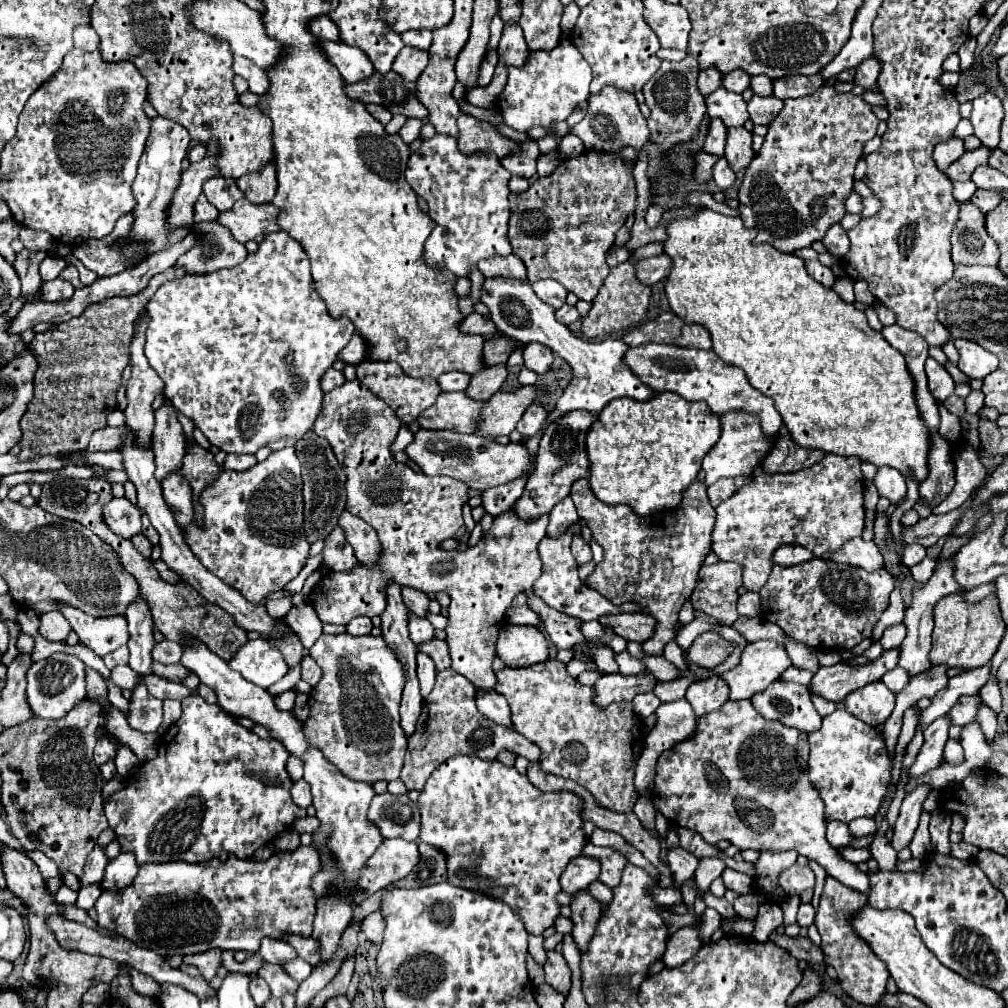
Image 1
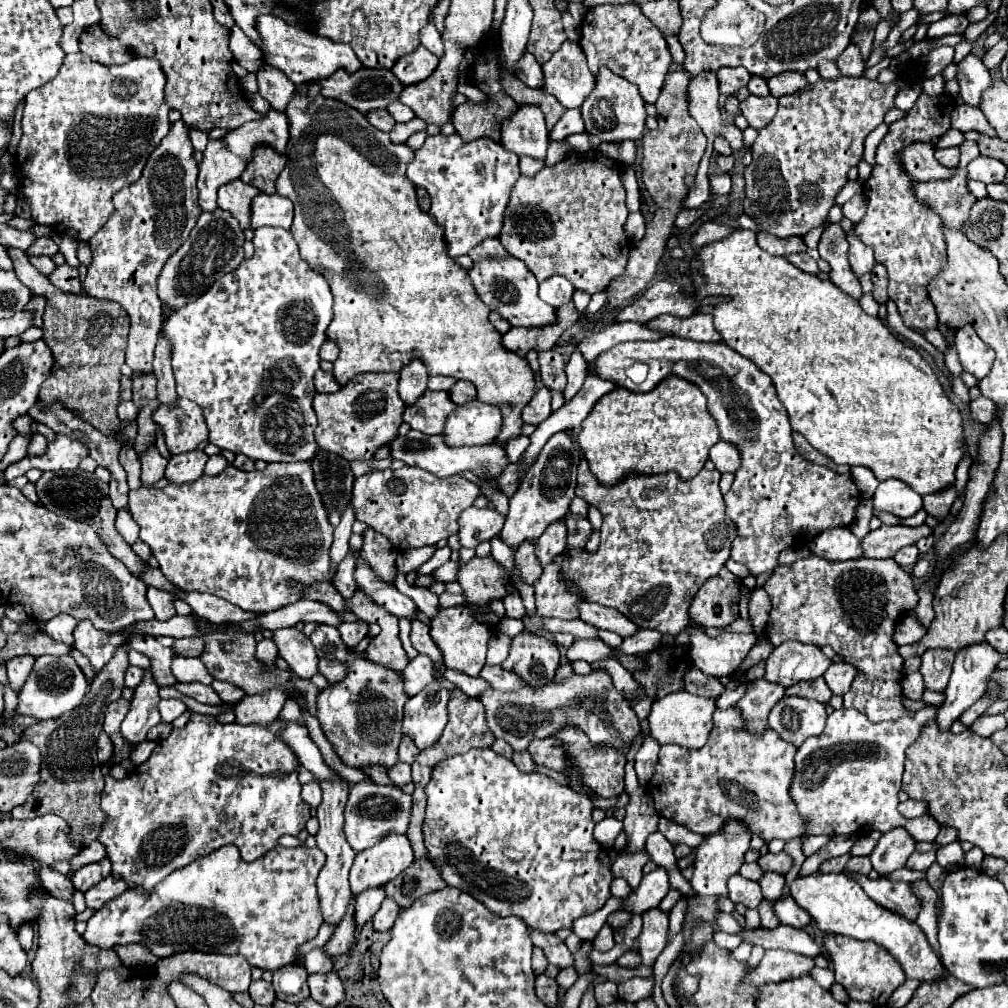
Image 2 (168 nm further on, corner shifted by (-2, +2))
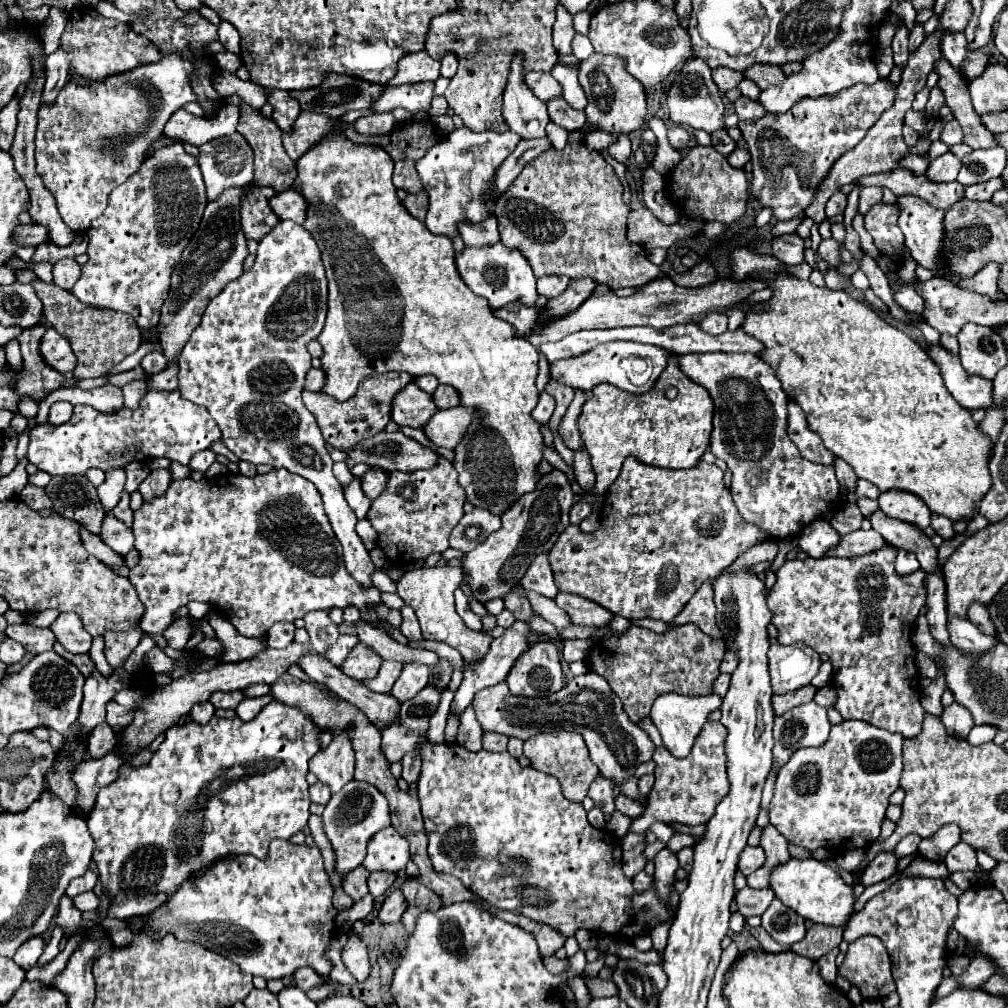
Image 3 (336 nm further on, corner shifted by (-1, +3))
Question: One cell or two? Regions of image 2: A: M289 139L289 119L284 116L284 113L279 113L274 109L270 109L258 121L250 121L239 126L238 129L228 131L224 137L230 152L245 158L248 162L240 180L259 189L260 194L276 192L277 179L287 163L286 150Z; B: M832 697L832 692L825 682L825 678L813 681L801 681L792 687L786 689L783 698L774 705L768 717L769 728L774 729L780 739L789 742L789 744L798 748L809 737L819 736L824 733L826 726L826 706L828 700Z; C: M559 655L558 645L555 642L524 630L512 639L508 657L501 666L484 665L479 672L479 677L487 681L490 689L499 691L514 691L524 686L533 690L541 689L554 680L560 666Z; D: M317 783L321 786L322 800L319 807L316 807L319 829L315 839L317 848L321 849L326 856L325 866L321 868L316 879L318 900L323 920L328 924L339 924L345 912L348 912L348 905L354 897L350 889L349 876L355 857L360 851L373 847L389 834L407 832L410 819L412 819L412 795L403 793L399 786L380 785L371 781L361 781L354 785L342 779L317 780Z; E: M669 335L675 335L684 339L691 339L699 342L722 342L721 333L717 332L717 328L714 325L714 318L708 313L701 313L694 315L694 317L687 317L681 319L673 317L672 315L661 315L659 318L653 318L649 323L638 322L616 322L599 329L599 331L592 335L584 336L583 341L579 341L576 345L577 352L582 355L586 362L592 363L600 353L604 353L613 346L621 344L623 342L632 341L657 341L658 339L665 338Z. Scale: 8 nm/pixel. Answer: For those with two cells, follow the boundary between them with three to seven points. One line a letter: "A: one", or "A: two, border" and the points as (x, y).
A: two, border (285, 154), (271, 147), (259, 146), (247, 161)
B: two, border (783, 698), (801, 696), (818, 700), (826, 705)
C: two, border (500, 667), (513, 672), (524, 685)
D: two, border (351, 785), (343, 809), (343, 832), (346, 842), (357, 853)
E: two, border (646, 323), (651, 328), (664, 330), (669, 334)

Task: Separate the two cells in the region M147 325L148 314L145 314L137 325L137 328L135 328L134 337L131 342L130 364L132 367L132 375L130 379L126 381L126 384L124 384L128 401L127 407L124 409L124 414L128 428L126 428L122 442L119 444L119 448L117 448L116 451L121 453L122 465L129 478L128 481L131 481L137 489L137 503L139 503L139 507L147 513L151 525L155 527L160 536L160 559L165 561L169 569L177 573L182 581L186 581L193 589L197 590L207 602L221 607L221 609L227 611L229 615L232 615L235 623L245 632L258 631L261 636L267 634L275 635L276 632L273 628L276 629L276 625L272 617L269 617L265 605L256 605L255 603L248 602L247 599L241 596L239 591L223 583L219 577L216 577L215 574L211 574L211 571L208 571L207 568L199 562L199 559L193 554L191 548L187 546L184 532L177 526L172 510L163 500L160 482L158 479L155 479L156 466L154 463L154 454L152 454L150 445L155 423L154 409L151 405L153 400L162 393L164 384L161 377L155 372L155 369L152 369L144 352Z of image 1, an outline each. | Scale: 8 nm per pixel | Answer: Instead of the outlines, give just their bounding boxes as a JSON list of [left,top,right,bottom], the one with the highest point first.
[[124,314,164,447],[116,428,276,636]]

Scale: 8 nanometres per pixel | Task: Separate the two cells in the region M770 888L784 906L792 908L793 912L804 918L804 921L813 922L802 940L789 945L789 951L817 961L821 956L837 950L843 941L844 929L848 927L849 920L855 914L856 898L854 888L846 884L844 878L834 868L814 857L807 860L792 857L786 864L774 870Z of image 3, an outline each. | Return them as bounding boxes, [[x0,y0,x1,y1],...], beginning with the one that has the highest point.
[[770,857,855,928],[789,924,844,961]]

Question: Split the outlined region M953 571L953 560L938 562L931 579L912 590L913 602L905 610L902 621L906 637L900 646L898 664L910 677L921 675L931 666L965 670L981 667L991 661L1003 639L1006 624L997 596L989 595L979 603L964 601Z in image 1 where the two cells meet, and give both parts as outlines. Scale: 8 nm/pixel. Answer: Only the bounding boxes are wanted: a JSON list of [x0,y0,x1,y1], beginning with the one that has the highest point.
[[899,560,960,677],[929,591,1006,670]]

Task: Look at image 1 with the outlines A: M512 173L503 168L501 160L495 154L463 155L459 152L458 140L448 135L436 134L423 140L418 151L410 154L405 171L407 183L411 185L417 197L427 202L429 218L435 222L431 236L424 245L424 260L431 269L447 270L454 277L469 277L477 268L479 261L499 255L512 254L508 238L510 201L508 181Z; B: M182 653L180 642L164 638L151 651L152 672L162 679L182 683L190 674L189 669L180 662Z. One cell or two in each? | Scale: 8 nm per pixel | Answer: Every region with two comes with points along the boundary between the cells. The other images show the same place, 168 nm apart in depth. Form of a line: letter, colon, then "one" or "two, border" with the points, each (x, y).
A: one
B: two, border (152, 661), (164, 663), (180, 662)

